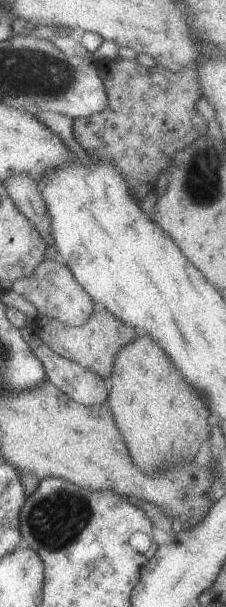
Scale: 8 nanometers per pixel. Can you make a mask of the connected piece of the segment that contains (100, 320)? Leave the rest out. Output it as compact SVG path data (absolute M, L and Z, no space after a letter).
M99 307L86 324L79 328L68 328L67 325L56 322L53 318L38 316L33 331L58 356L94 372L94 376L98 374L98 378L103 379L110 376L118 349L130 344L138 335L132 326L120 322L108 310Z

